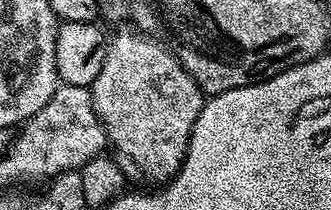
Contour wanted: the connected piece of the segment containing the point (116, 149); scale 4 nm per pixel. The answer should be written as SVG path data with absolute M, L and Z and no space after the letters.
M135 28L111 34L106 59L92 84L92 102L125 178L165 182L175 176L206 97L167 44Z

